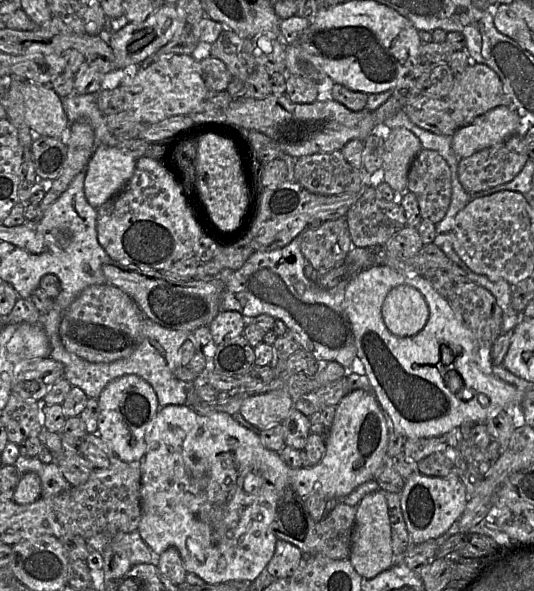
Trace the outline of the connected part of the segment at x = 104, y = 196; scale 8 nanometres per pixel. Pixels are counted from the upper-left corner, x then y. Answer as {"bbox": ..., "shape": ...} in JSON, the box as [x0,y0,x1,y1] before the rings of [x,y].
{"bbox":[84,145,137,209],"shape":[[[118,145],[97,146],[85,168],[84,193],[95,209],[116,195],[132,177],[137,159]]]}

